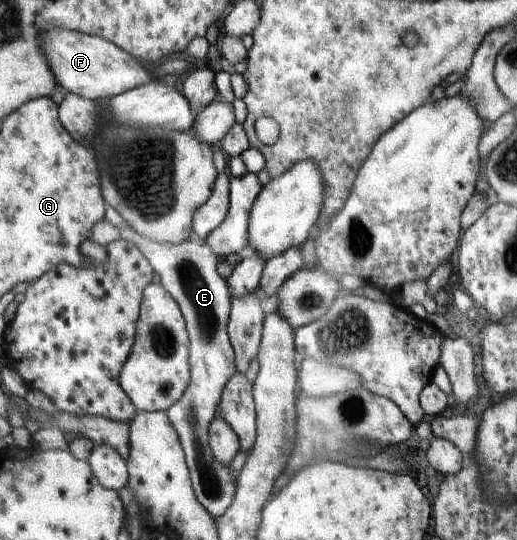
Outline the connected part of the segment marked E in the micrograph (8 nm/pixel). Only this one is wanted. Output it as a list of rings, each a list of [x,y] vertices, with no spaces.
[[[111,206],[107,207],[105,220],[117,227],[120,237],[132,241],[148,258],[154,271],[159,273],[160,284],[181,303],[180,310],[185,311],[189,319],[189,333],[193,335],[193,387],[185,392],[185,399],[171,407],[167,412],[172,426],[180,436],[180,443],[187,457],[188,470],[192,487],[197,487],[197,499],[209,507],[211,515],[221,517],[235,501],[238,475],[229,464],[223,465],[212,454],[211,437],[208,431],[217,418],[223,391],[228,381],[235,375],[236,357],[231,365],[231,349],[227,337],[227,319],[229,317],[228,283],[217,273],[217,254],[194,233],[183,243],[162,244],[140,236],[124,217]]]

